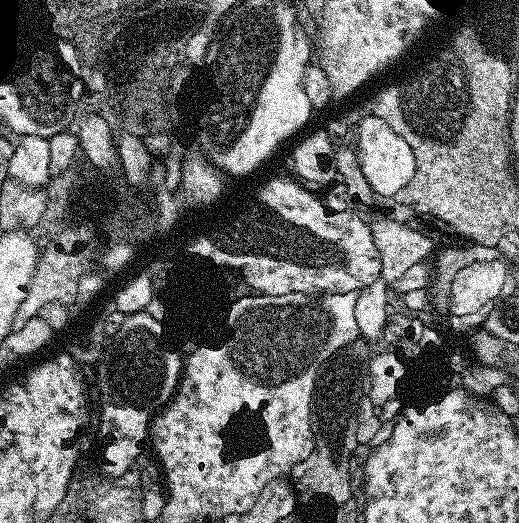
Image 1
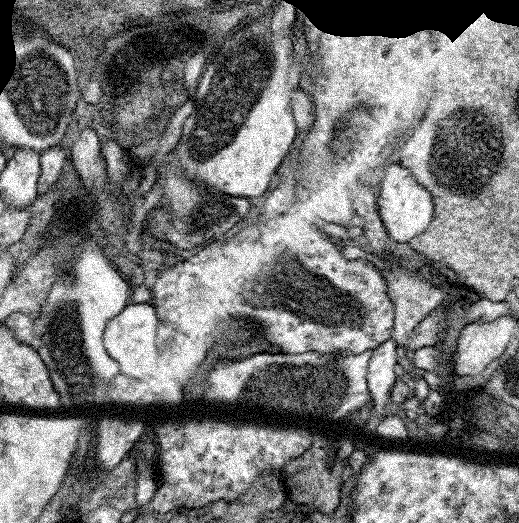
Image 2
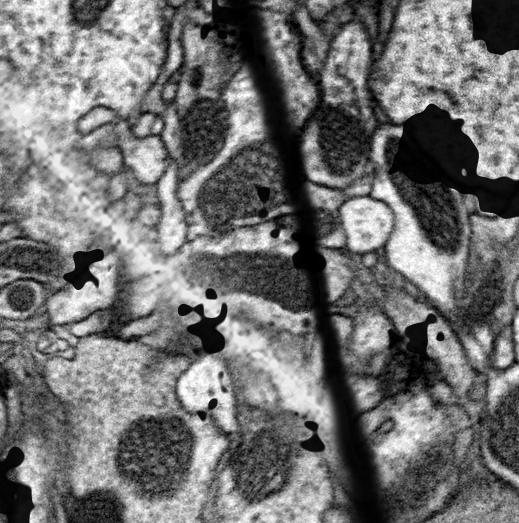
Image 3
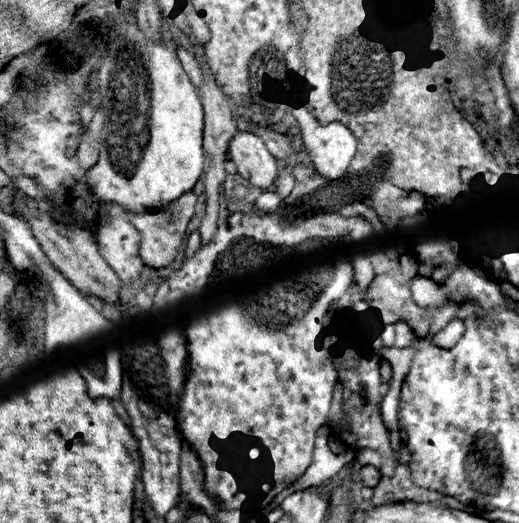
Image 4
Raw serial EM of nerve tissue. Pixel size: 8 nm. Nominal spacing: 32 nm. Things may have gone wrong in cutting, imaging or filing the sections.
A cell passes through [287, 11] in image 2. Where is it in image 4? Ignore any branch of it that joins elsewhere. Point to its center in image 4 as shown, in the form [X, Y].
[148, 19]

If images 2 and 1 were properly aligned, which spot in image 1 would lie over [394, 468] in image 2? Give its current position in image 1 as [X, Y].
[399, 458]

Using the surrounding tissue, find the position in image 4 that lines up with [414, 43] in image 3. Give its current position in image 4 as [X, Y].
[107, 494]

